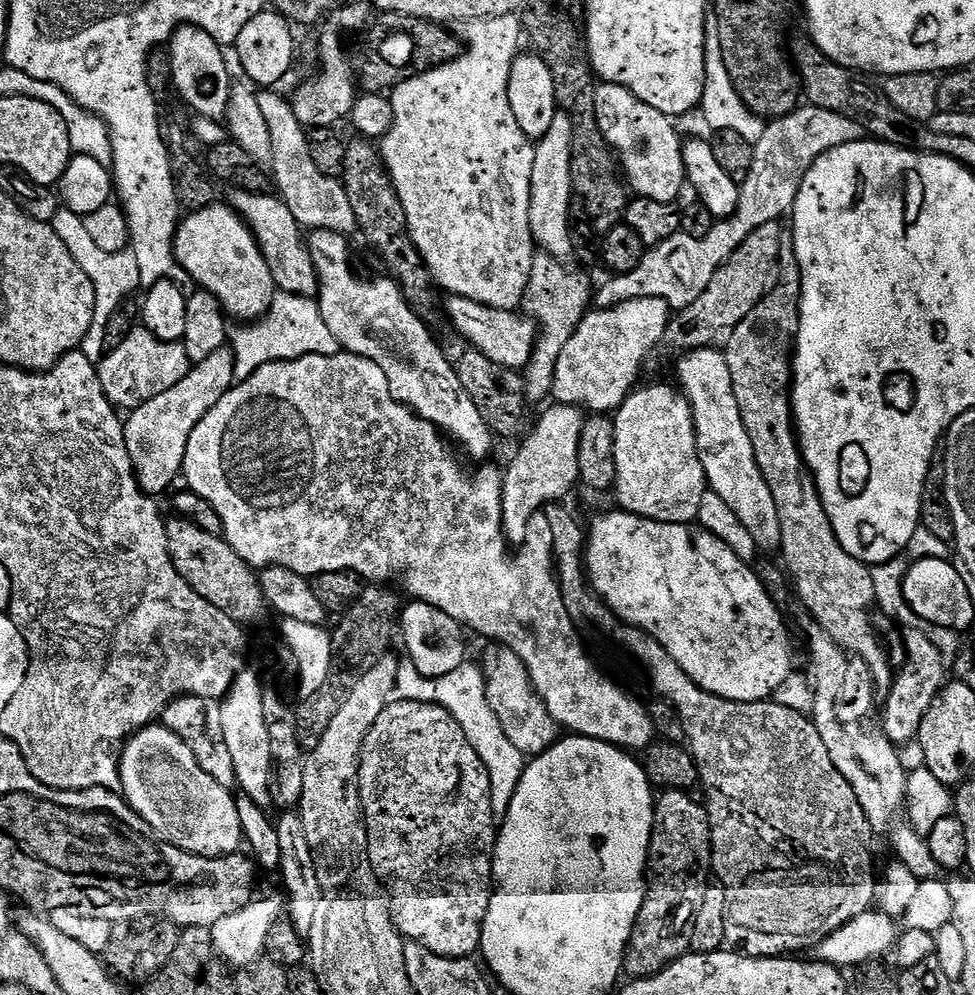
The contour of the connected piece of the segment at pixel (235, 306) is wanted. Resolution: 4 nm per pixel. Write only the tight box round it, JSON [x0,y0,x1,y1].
[176,203,278,322]

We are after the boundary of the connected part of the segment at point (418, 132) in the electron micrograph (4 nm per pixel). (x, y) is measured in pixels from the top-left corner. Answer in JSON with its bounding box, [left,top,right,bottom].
[379,15,534,312]

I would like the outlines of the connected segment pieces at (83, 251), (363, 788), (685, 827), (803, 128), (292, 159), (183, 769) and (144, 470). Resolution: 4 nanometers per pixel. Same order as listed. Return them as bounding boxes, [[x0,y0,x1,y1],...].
[[51,207,141,365],[360,699,498,958],[624,790,712,978],[594,106,866,310],[258,90,357,234],[120,722,242,856],[124,346,237,498]]

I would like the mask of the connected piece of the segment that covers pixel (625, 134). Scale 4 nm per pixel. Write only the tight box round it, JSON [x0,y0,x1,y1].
[594,82,686,204]

